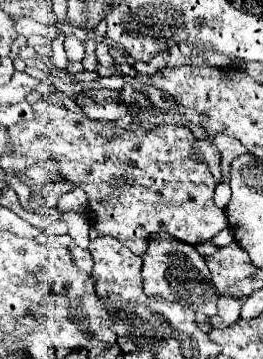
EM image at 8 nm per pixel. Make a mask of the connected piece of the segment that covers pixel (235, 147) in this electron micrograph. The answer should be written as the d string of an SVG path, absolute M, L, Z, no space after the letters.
M217 135L213 139L213 143L217 145L217 149L221 153L221 171L223 171L223 175L229 175L231 161L241 153L247 153L247 149L241 145L241 141L237 141L237 139L229 137L229 135Z

